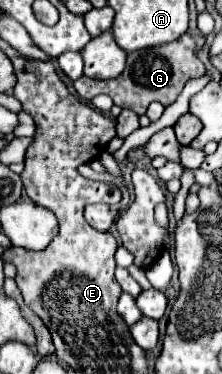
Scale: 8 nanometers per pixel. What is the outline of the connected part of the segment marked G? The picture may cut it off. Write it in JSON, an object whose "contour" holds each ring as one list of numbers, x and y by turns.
{"contour":[[186,32,174,42,130,52,128,62,126,62,126,70,118,78,114,78,114,80,94,80,94,78,88,78,88,76,80,76,74,82,74,88,76,88,78,96,86,102,90,102,98,94,108,94,108,96,112,96,116,106,130,108,138,116,144,116,150,102,158,100,164,106,172,104,178,98,178,94,182,92,184,84,190,78,198,78,202,74,206,74,206,68,198,60,198,48,196,48,194,38]]}

